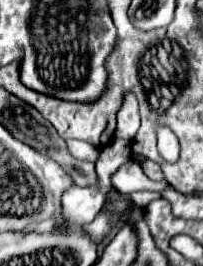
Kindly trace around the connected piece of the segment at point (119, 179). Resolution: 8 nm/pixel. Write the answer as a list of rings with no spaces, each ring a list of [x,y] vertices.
[[[128,161],[124,163],[112,177],[112,185],[124,193],[130,195],[134,191],[164,191],[170,189],[170,185],[166,181],[152,181],[144,175],[144,171],[140,169],[140,165],[136,161]]]

